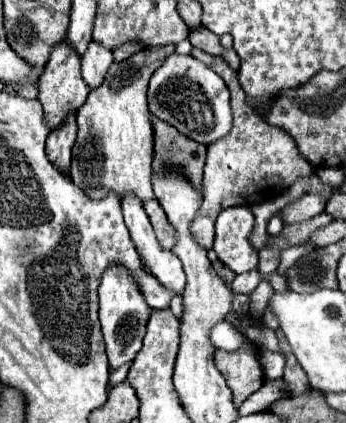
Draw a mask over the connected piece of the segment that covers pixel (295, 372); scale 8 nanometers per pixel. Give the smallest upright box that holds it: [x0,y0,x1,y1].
[277,330,309,396]

